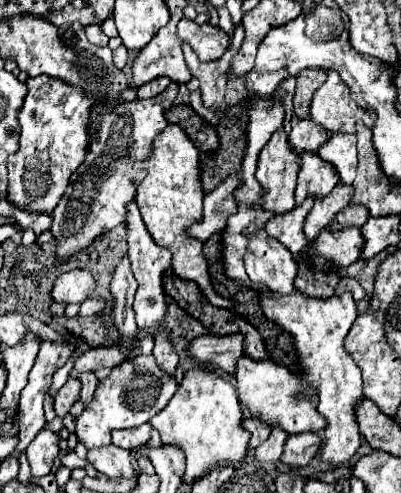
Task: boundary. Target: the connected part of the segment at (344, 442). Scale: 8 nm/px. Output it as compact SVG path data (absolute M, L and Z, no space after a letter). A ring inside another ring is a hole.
M294 289L290 295L280 295L280 293L262 295L260 307L268 319L290 331L300 357L302 379L314 385L318 391L318 411L328 421L322 459L332 467L350 461L356 449L360 447L360 433L356 425L354 405L356 401L360 401L360 397L364 397L362 373L344 349L344 337L348 335L354 319L358 317L352 293L342 293L340 297L332 295L328 299L314 299Z

